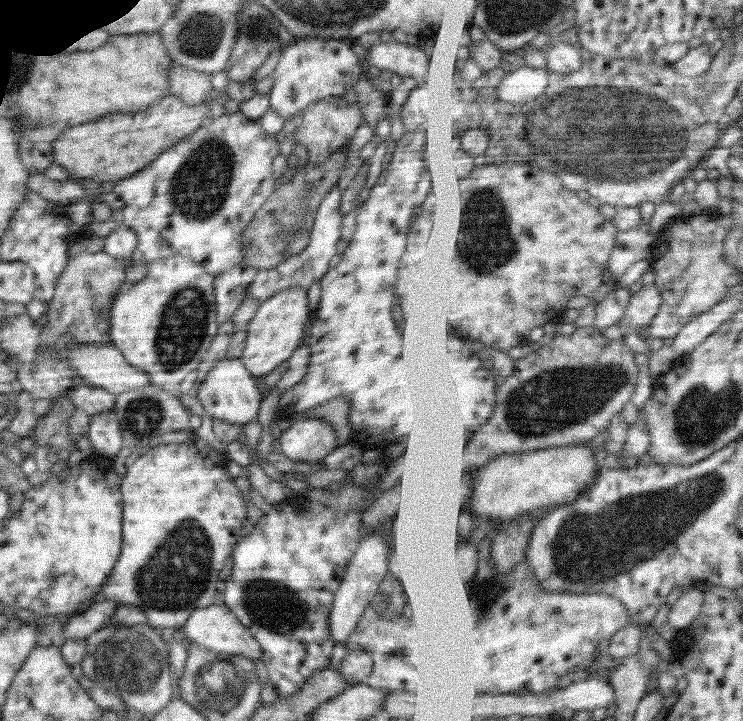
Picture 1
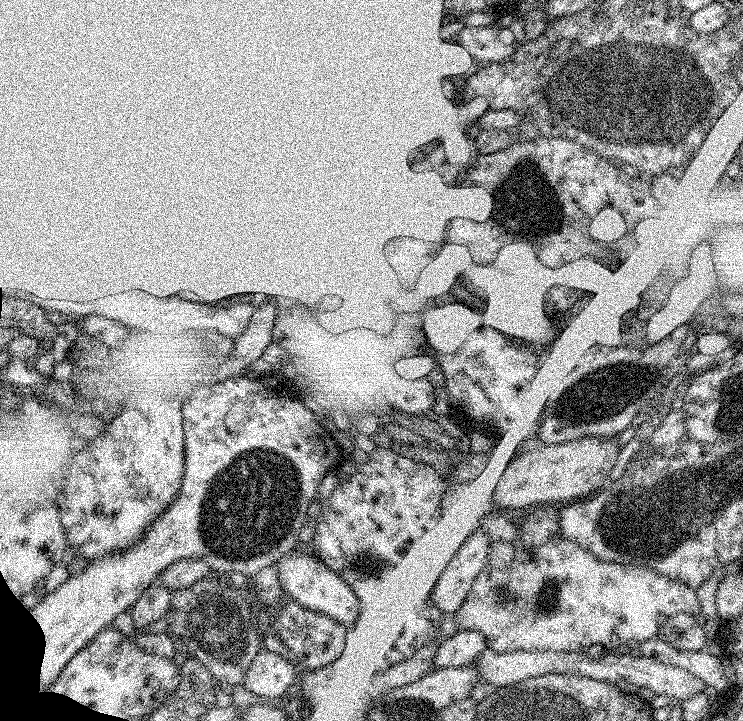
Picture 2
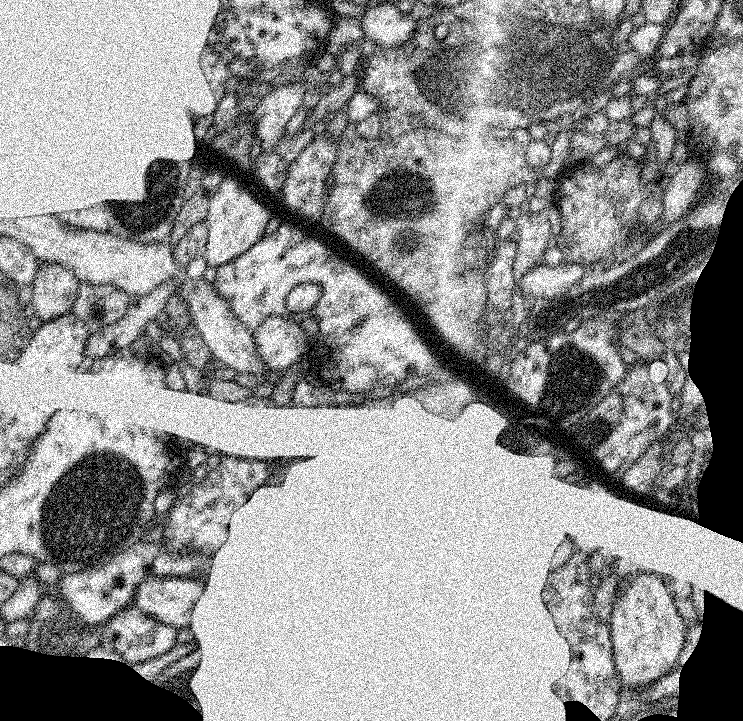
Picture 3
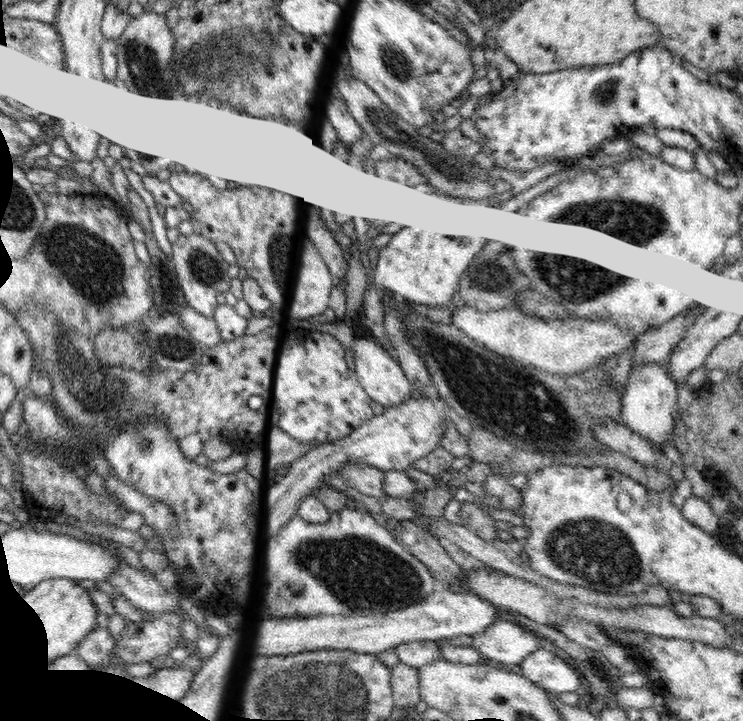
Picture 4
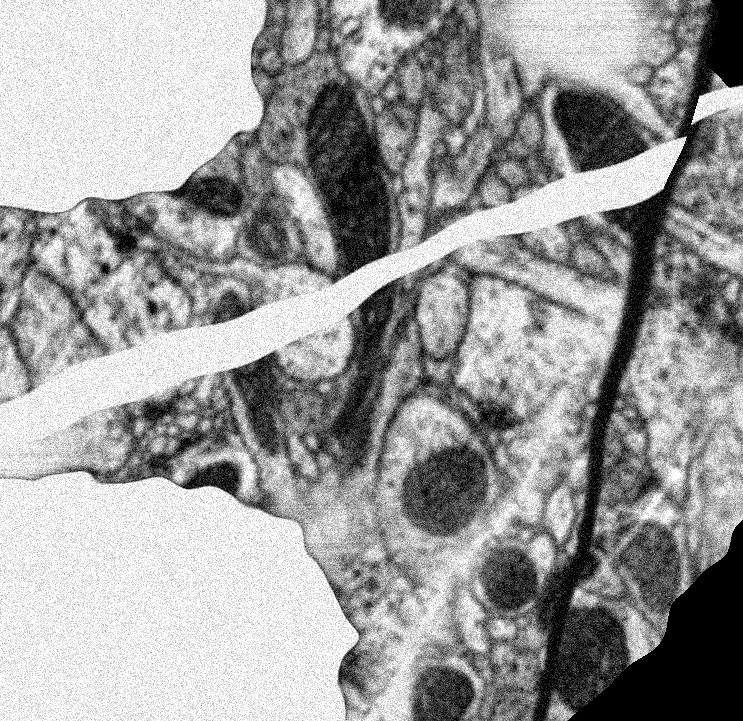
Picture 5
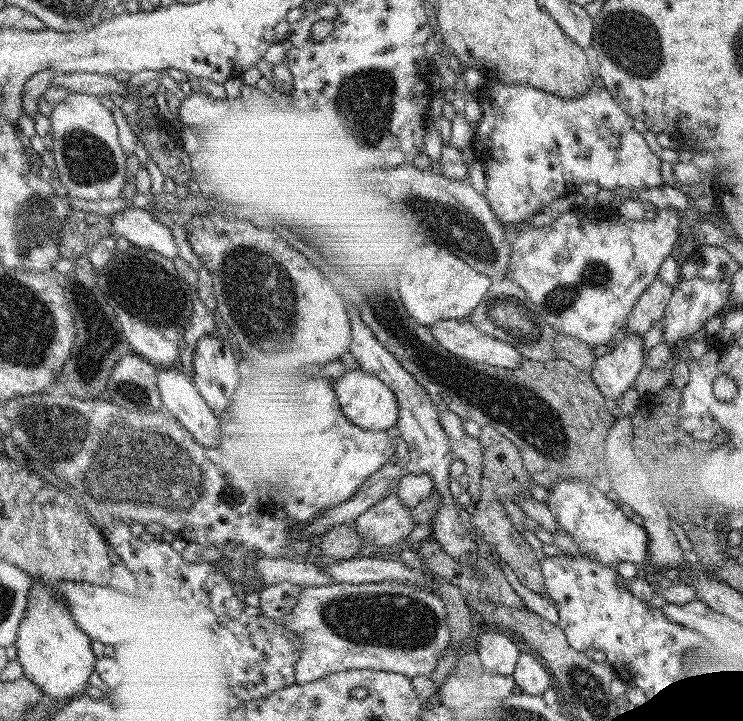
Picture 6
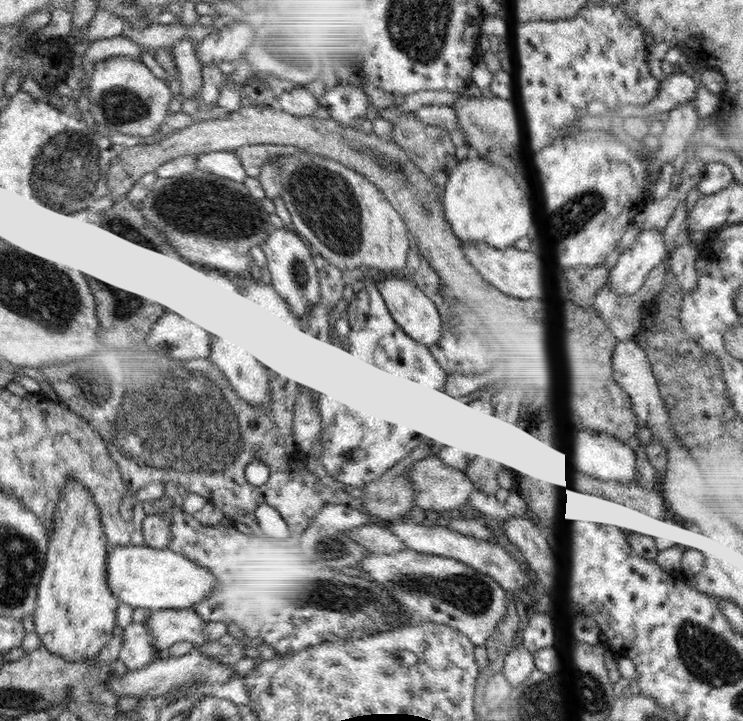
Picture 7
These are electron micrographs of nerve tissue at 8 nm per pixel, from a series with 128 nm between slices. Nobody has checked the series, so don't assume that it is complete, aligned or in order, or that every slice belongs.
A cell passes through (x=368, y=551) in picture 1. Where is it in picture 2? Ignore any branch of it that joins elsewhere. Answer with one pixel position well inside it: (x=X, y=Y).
(x=451, y=588)

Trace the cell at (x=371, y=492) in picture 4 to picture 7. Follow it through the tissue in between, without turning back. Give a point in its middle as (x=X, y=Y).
(x=439, y=489)

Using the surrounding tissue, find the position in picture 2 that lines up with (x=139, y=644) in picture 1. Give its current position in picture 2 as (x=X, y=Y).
(x=214, y=598)

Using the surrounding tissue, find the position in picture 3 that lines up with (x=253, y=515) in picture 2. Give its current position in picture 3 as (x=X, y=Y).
(x=96, y=519)

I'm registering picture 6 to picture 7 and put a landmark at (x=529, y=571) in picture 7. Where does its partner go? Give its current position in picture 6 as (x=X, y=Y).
(x=478, y=602)

